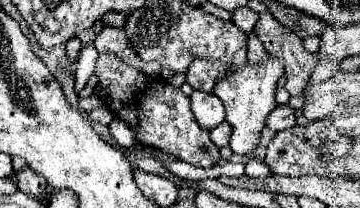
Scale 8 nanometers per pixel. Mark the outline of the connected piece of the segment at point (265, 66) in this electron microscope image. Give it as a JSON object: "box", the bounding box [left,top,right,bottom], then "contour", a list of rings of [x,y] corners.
{"box":[215,57,283,157],"contour":[[[269,57],[265,63],[251,67],[243,65],[237,71],[231,71],[227,79],[221,79],[215,85],[215,95],[223,101],[225,105],[225,121],[233,127],[231,133],[231,151],[243,157],[255,157],[255,149],[259,145],[261,131],[265,127],[267,115],[277,107],[275,103],[275,89],[277,89],[277,79],[283,75],[283,61],[277,57]]]}

